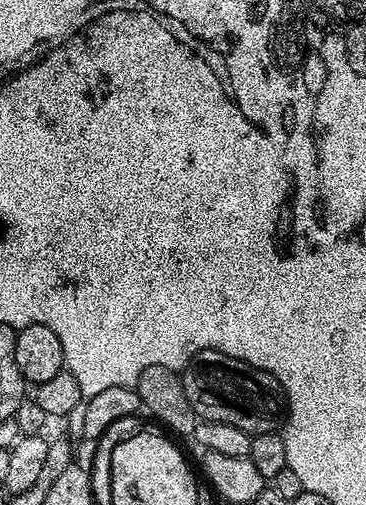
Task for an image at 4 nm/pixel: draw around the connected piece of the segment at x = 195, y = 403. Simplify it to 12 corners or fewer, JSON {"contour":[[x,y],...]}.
{"contour":[[202,351],[184,366],[201,421],[277,432],[288,398],[276,376]]}

